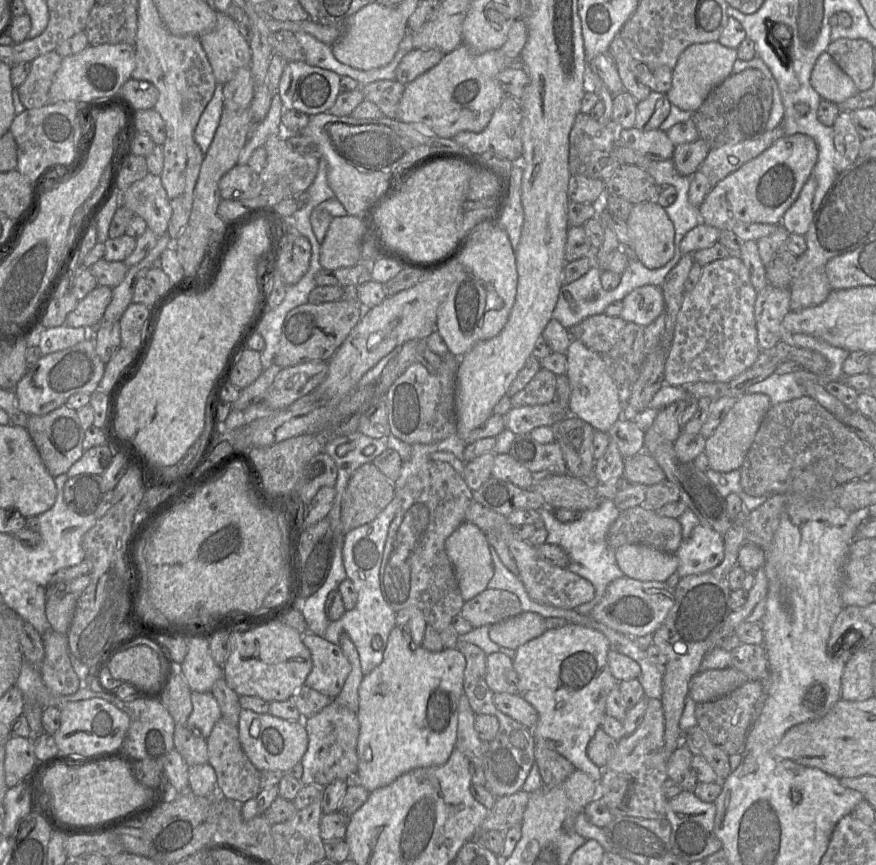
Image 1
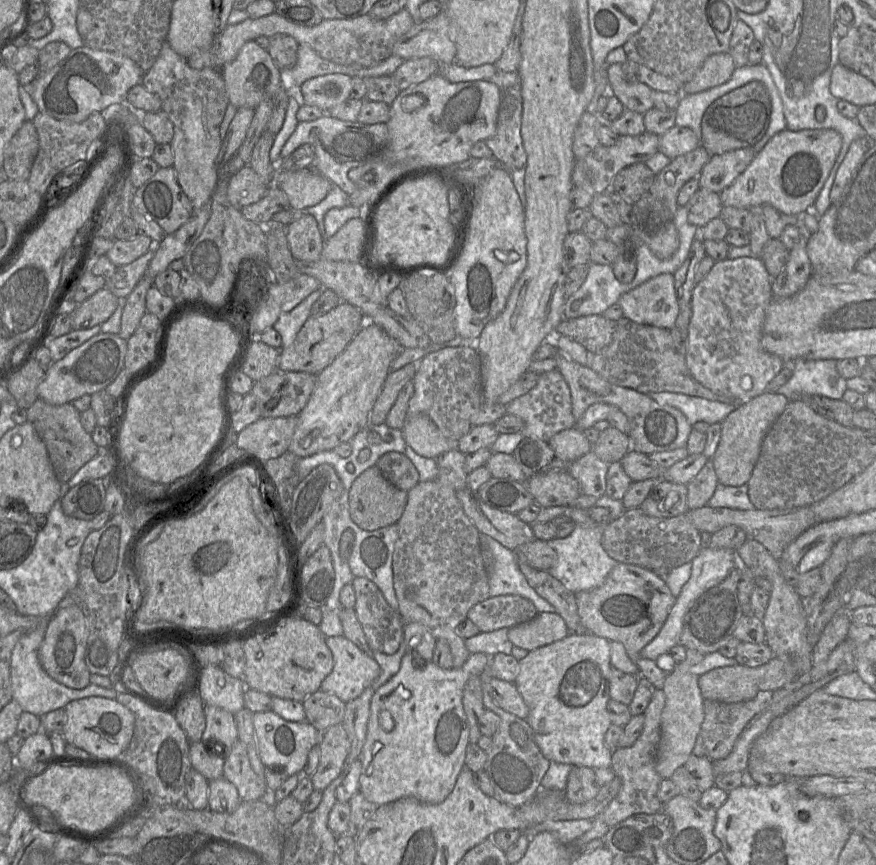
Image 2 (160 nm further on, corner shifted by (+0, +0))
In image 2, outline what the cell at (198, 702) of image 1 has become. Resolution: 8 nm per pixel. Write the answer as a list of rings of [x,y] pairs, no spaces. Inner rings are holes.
[[[204,704],[205,729],[201,741],[210,747],[211,751],[224,748],[223,757],[228,755],[232,745],[238,741],[238,732],[234,720],[234,714],[210,705]]]

